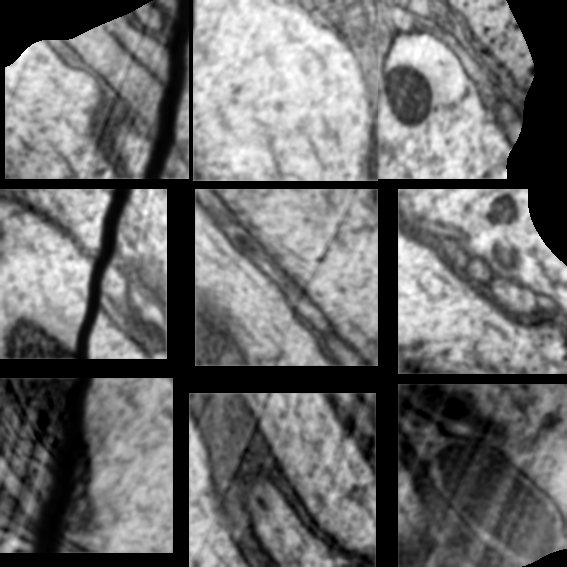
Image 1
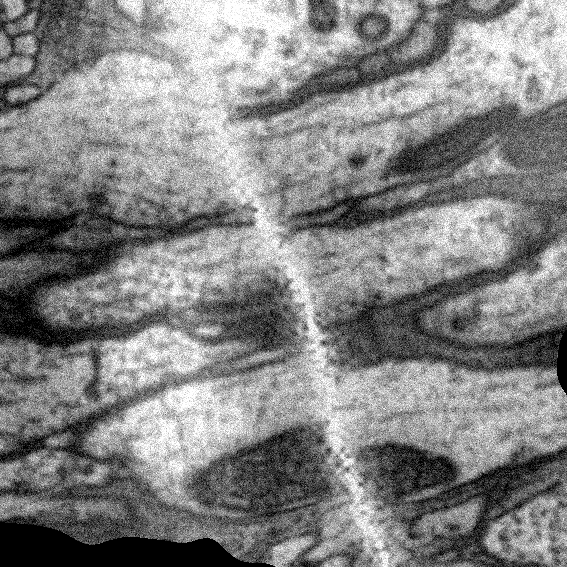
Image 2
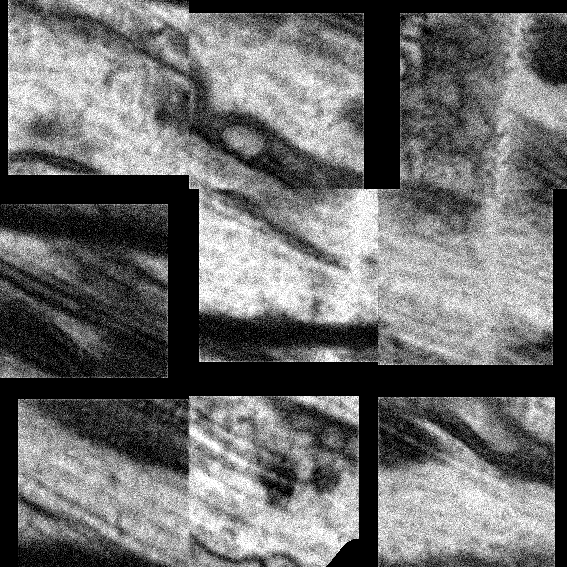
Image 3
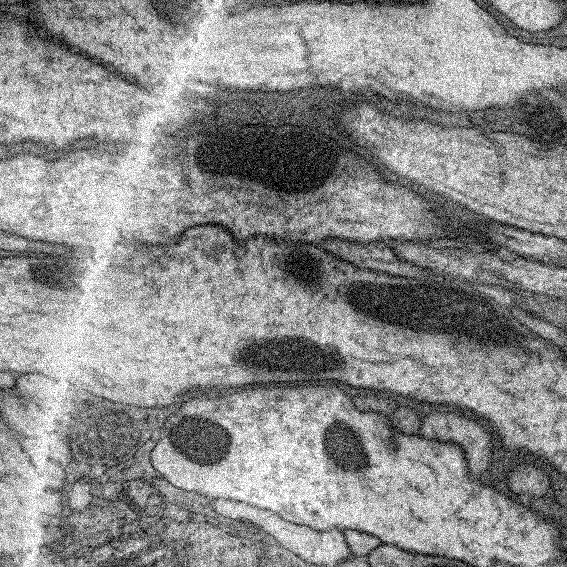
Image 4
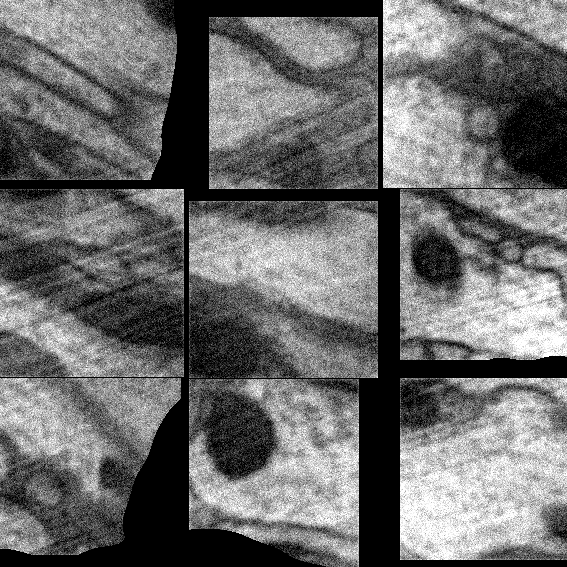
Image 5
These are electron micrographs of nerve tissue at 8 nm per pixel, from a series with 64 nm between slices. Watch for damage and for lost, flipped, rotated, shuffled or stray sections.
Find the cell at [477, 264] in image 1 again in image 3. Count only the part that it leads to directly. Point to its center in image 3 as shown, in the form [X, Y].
[330, 438]

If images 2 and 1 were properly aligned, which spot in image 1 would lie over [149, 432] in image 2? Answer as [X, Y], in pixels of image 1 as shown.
[28, 242]

